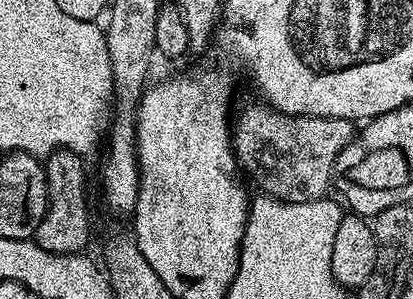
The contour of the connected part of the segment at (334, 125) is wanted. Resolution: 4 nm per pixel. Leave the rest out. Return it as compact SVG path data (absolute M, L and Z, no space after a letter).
M264 102L249 104L241 113L236 113L231 124L233 152L237 155L240 171L261 187L260 191L274 200L283 202L311 202L320 200L330 191L333 167L339 154L349 145L355 135L351 120L324 120L318 116L289 116L277 112Z

